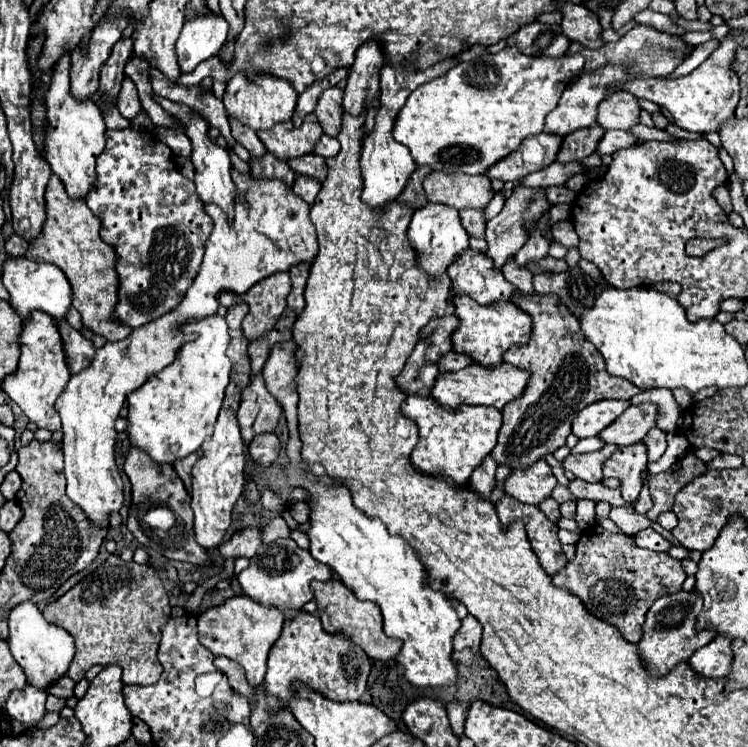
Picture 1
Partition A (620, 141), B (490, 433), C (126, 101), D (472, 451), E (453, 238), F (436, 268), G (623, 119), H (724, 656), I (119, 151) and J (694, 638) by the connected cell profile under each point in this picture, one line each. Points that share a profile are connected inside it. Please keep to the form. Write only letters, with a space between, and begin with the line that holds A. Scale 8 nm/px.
A
B D
C
E F
G
H
I
J

